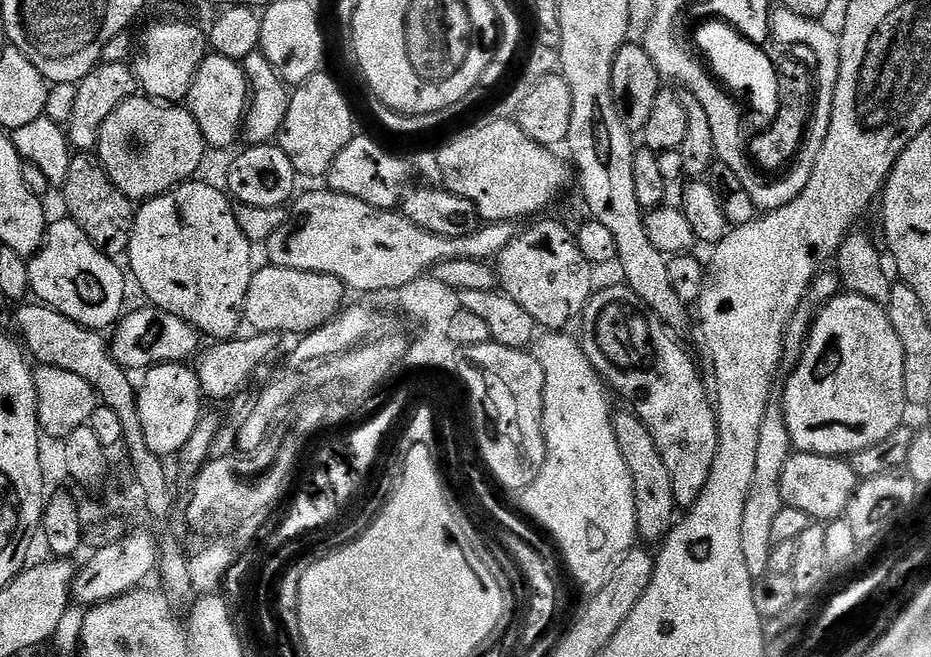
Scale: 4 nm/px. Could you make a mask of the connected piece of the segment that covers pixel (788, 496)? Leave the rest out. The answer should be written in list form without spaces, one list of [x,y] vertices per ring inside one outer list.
[[[793,451],[785,463],[781,474],[781,494],[783,503],[789,508],[802,510],[816,522],[831,522],[839,520],[848,511],[848,503],[852,501],[858,487],[856,471],[852,469],[847,459],[834,456],[815,456],[813,452]]]

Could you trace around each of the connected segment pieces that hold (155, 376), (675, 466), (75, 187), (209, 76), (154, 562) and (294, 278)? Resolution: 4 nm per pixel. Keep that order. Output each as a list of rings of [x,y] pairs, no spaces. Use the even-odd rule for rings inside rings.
[[[184,362],[159,364],[147,369],[143,376],[144,385],[139,385],[136,400],[146,444],[154,454],[169,458],[175,452],[177,455],[188,445],[202,419],[200,380],[195,371]]]
[[[620,282],[613,288],[593,291],[579,324],[578,339],[584,350],[584,359],[592,363],[597,376],[615,395],[617,392],[622,399],[632,403],[629,404],[631,411],[639,416],[646,430],[650,430],[650,438],[654,438],[654,446],[658,446],[658,454],[662,454],[662,462],[666,462],[677,509],[691,508],[694,502],[698,502],[702,490],[706,490],[706,478],[710,478],[710,466],[714,466],[714,454],[718,450],[716,409],[709,389],[708,392],[704,389],[704,380],[691,354],[668,333],[671,332],[669,325],[658,319],[638,294]]]
[[[76,154],[70,162],[70,174],[62,186],[64,200],[68,203],[67,215],[90,238],[92,245],[105,252],[107,256],[120,258],[125,255],[132,237],[132,221],[134,219],[134,204],[108,176],[96,154]]]
[[[215,54],[204,57],[198,66],[198,74],[194,74],[194,82],[186,97],[186,107],[194,122],[198,122],[198,130],[202,130],[202,138],[209,149],[228,148],[236,139],[241,139],[249,99],[248,75],[241,61]]]
[[[131,531],[120,542],[114,546],[106,546],[105,549],[98,549],[93,551],[88,560],[88,565],[84,569],[79,569],[75,575],[72,584],[72,599],[78,605],[81,604],[81,609],[89,610],[96,607],[97,604],[105,604],[111,600],[116,600],[120,596],[126,595],[127,592],[139,589],[140,584],[148,575],[155,573],[158,568],[158,540],[155,535],[152,536],[148,532]]]
[[[257,267],[252,274],[250,290],[246,294],[243,319],[252,327],[253,333],[300,332],[307,334],[321,328],[329,320],[335,320],[338,313],[345,307],[344,283],[338,278],[307,272],[306,270],[290,270],[289,268]]]

